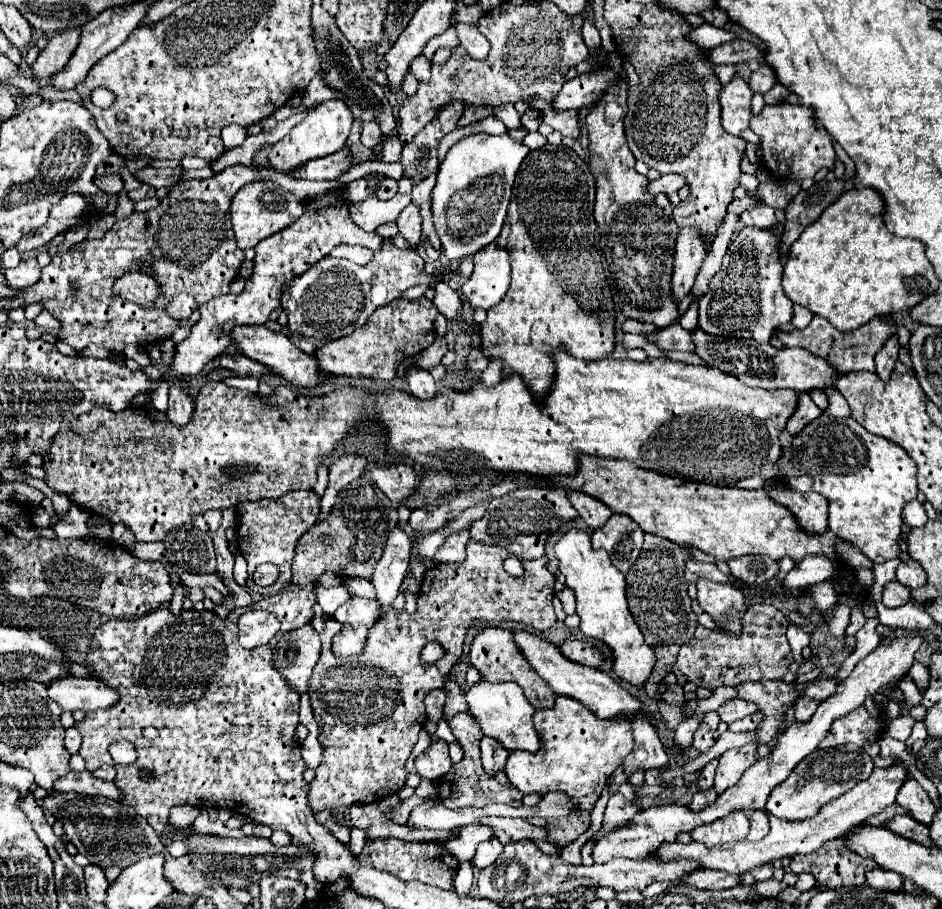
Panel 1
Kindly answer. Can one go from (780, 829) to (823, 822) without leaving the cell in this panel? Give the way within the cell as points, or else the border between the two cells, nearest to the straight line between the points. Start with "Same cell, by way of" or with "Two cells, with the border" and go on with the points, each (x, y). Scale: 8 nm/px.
Same cell, by way of (803, 830)

